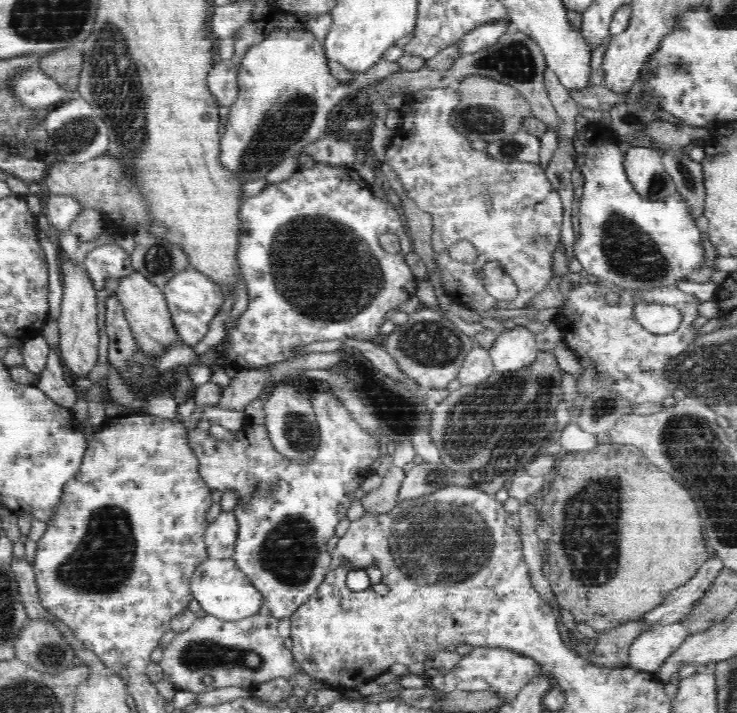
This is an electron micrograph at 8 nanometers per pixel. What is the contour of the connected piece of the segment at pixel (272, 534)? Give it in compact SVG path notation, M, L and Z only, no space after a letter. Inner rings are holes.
M315 392L311 396L311 403L320 431L320 442L315 458L308 465L286 461L273 448L267 428L250 420L240 430L233 431L233 441L220 441L209 431L198 428L188 430L190 447L198 459L200 476L211 492L218 490L223 494L224 490L234 490L238 494L238 501L233 508L238 536L231 558L235 559L236 566L262 593L264 606L277 620L291 617L319 588L330 570L331 554L328 553L326 543L335 535L336 526L342 518L346 518L354 502L350 492L358 490L360 484L372 474L371 466L380 456L380 443L376 443L378 440L362 429L362 425L356 422L350 411L333 394Z

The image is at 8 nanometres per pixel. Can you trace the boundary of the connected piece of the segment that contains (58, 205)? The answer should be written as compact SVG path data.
M51 195L48 198L46 215L43 223L52 224L58 233L70 231L74 220L83 210L80 202L69 195Z

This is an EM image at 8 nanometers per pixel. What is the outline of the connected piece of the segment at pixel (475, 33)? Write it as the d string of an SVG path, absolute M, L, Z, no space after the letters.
M500 18L500 20L476 26L474 30L470 30L459 40L459 53L464 56L464 54L474 54L474 52L478 52L482 48L488 48L508 32L510 29L508 26L510 26L508 18Z

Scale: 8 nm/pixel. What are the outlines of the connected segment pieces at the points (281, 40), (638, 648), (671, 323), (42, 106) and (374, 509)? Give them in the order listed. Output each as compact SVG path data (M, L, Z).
M306 26L276 27L241 56L236 72L237 99L225 112L227 123L220 143L220 161L224 167L238 173L243 185L266 179L266 174L280 162L298 156L302 148L322 138L328 124L328 113L343 98L400 71L396 61L380 60L363 73L355 74L354 82L340 83L332 76L328 61L324 42L318 40Z
M681 621L662 626L650 626L630 645L627 667L654 673L670 655L688 638L689 632Z
M642 299L633 308L637 322L653 334L669 334L681 326L682 316L672 305L652 303Z
M36 66L28 67L8 83L12 85L16 98L38 114L61 102L81 96L78 94L78 90L70 91L68 87L60 86L55 79L44 74Z
M391 466L389 471L381 478L381 485L367 492L361 499L365 512L372 514L384 514L384 511L392 510L398 504L397 498L402 481L405 479L403 468Z

